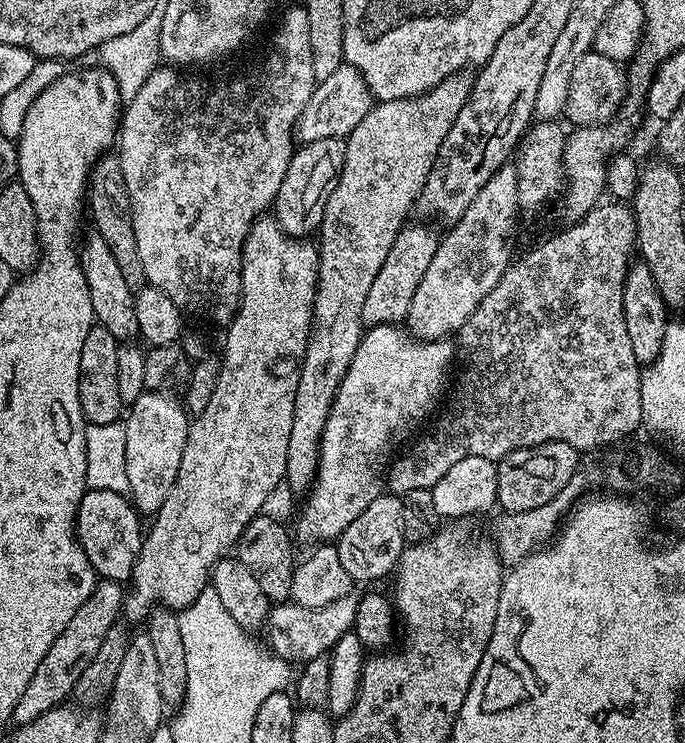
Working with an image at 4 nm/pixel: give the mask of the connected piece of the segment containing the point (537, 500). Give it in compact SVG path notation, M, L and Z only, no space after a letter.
M557 440L546 442L538 448L523 448L506 454L496 465L496 473L498 474L496 504L499 507L504 507L503 511L505 513L509 513L534 510L534 506L542 506L546 502L550 502L550 498L554 498L559 494L562 486L566 486L566 482L570 482L570 478L577 475L579 468L576 467L579 466L580 460L582 460L581 453L577 452L574 446Z

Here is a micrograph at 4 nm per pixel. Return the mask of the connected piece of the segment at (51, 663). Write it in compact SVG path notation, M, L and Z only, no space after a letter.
M101 579L97 582L90 598L86 598L86 602L78 606L78 614L74 614L70 622L66 622L66 630L62 630L62 634L54 638L54 646L46 650L46 658L38 662L38 670L34 670L30 686L26 686L22 698L12 711L12 720L17 725L34 722L34 718L46 714L52 708L61 707L71 697L82 670L86 670L86 666L90 666L90 658L98 654L98 646L102 646L110 626L121 619L125 595L125 589L115 580Z

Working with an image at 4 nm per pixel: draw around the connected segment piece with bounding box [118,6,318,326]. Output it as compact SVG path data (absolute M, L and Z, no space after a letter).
M302 6L292 8L280 20L276 33L272 36L272 49L264 60L264 65L249 76L240 76L237 80L216 80L211 84L208 80L199 80L196 76L183 76L176 66L157 66L142 82L142 90L130 101L122 112L118 125L118 155L122 166L122 178L126 178L126 190L132 203L132 221L134 222L134 238L138 242L138 258L142 258L142 270L145 281L151 287L162 290L180 308L181 313L201 316L204 320L213 320L216 324L227 326L236 317L240 309L240 291L242 290L242 254L244 243L252 223L260 219L275 205L278 190L282 190L282 178L286 178L286 166L290 166L290 158L294 151L296 123L306 110L306 102L310 102L310 94L316 89L316 71L310 58L310 26L306 18L306 10Z

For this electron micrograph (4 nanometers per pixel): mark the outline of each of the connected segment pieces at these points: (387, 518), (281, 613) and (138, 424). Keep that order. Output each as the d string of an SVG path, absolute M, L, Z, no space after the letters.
M381 494L346 526L346 530L338 537L336 549L338 558L342 558L342 566L346 566L346 574L354 582L360 580L380 580L391 573L399 565L400 555L404 552L406 541L402 530L403 499L396 494Z
M349 594L338 598L338 602L326 602L326 606L302 608L291 602L280 602L269 611L266 621L267 647L281 660L302 666L310 658L331 653L342 634L353 631L358 614L358 599Z
M145 390L127 411L123 421L126 430L126 474L130 477L130 498L137 512L154 514L166 502L178 465L186 450L189 415L183 403L166 390Z

